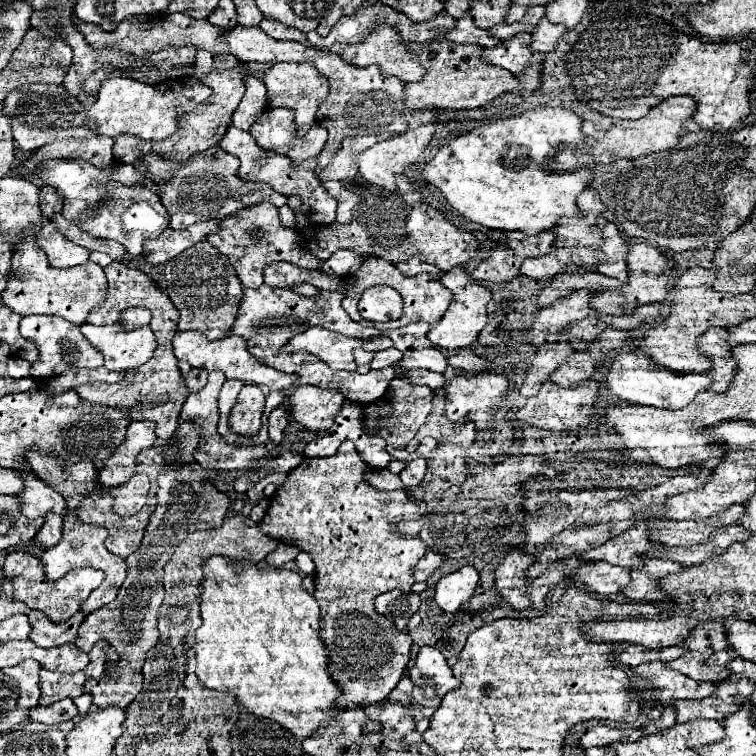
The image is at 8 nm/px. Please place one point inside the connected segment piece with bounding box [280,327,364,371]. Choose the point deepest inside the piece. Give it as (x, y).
(337, 350)

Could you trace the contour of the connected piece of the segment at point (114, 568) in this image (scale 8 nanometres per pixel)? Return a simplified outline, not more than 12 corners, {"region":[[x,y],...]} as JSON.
{"region":[[64,519],[40,557],[48,581],[76,567],[104,571],[86,615],[114,601],[128,565],[104,545],[108,529]]}

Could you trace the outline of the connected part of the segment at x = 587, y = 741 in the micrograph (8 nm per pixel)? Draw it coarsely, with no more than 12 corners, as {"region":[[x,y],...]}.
{"region":[[588,729],[580,747],[606,747],[616,741],[636,741],[642,731]]}

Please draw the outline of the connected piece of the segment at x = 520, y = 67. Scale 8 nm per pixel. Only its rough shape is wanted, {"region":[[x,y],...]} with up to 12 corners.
{"region":[[520,33],[484,49],[482,59],[522,75],[532,59],[532,35]]}

